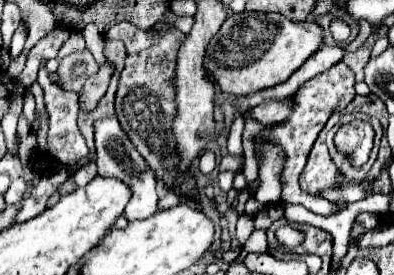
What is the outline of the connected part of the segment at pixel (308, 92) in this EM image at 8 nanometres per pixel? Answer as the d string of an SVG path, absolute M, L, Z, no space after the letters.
M340 61L334 67L330 67L328 71L318 73L316 77L308 79L304 85L298 87L298 91L292 97L294 107L292 107L292 113L288 115L288 119L284 119L280 125L276 125L276 127L256 135L256 141L254 141L256 143L256 151L264 143L274 143L274 145L280 145L284 155L286 155L286 161L284 161L284 167L282 167L282 175L280 175L280 181L282 181L282 201L302 205L308 211L318 213L318 215L328 215L328 213L336 211L336 207L330 201L326 201L322 197L316 197L316 195L308 195L306 191L302 191L300 185L298 185L298 175L304 169L308 153L310 153L318 133L324 129L328 117L332 113L336 113L336 111L342 111L354 99L354 95L356 95L356 91L354 91L354 73L346 67L344 61Z

